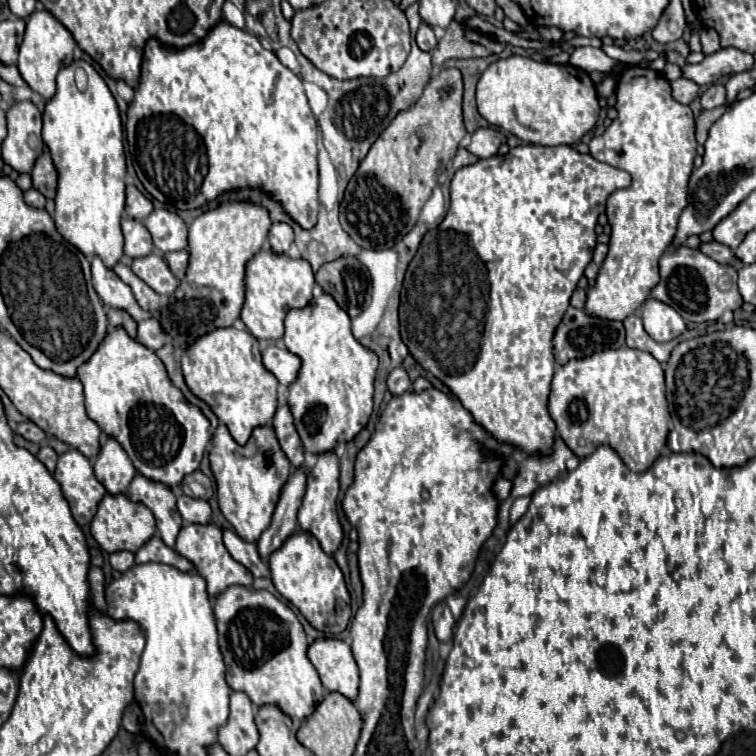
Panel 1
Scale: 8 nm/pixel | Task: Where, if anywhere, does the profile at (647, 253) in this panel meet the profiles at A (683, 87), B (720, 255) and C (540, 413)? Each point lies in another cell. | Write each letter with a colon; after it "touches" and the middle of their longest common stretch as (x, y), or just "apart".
A: touches (673, 96)
B: apart
C: touches (617, 168)

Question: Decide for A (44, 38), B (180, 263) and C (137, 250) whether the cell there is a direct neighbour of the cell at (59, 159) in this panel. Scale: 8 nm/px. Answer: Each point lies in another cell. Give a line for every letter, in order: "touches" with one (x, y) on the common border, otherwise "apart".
A: touches (56, 82)
B: apart
C: touches (122, 234)

